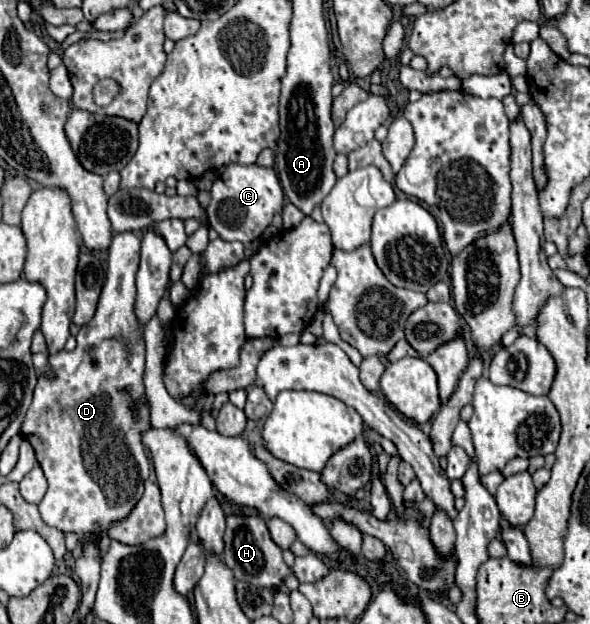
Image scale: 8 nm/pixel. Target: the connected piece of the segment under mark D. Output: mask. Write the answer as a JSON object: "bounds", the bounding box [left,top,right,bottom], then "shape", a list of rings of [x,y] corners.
{"bounds":[21,233,149,535],"shape":[[[117,233],[109,247],[107,279],[99,297],[95,317],[77,333],[77,347],[67,353],[59,351],[49,355],[49,363],[57,373],[57,379],[39,377],[33,403],[23,421],[21,433],[33,445],[37,461],[45,471],[49,489],[39,503],[43,521],[61,531],[73,531],[77,535],[89,531],[105,531],[109,525],[129,517],[133,507],[143,495],[143,485],[149,477],[149,461],[141,443],[141,431],[149,427],[147,407],[139,409],[139,421],[135,421],[133,405],[145,397],[143,369],[145,369],[145,341],[139,321],[135,317],[135,275],[139,267],[141,239],[127,233]]]}

